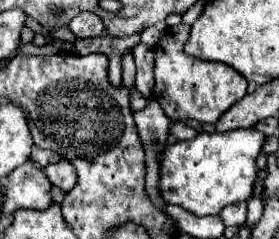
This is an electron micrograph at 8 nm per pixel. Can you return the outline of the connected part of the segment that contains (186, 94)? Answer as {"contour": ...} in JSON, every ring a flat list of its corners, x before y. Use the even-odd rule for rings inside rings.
{"contour":[[180,23,166,29,164,37,156,43,156,65,154,65,154,89,152,97,160,103,164,113,172,121,196,119,204,123,216,123,234,103,238,103,248,89,248,81,234,71,234,67,216,61,202,61,184,53,190,27]]}

